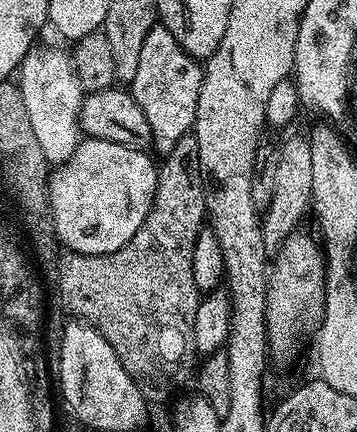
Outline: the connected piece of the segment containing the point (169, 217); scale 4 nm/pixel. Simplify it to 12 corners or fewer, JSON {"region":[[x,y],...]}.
{"region":[[197,139],[160,160],[123,249],[66,250],[70,316],[150,404],[195,371]]}

